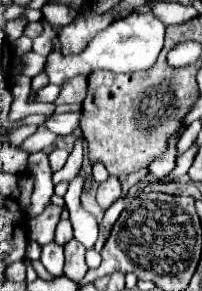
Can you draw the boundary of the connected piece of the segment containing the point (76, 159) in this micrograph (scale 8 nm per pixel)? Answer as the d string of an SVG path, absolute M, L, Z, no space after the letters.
M74 148L74 150L70 152L66 166L64 166L60 172L54 174L54 184L62 182L62 180L64 180L64 182L70 182L70 180L78 174L78 170L80 170L80 166L82 166L82 154L84 154L84 150L78 150L78 148Z

